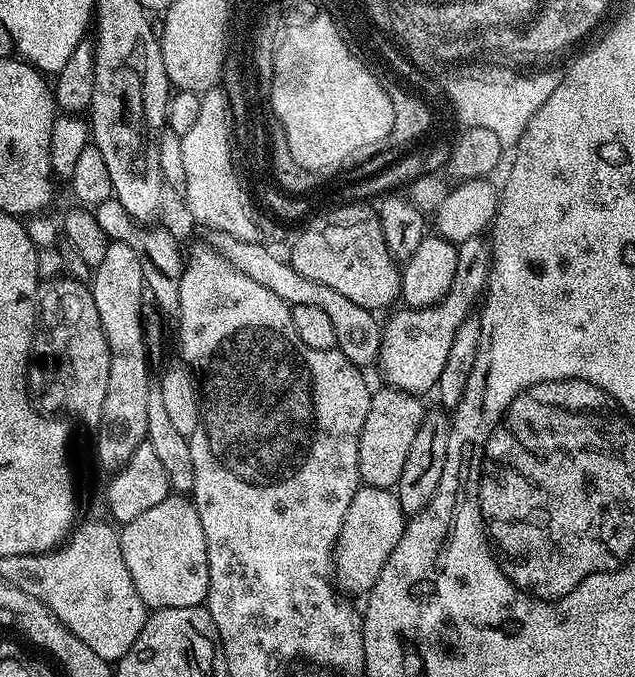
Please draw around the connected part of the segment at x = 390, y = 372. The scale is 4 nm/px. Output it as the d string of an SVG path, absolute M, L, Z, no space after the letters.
M436 304L429 308L405 307L392 320L384 320L378 368L384 371L389 385L404 392L425 394L432 392L449 357L450 346L446 332L436 332Z

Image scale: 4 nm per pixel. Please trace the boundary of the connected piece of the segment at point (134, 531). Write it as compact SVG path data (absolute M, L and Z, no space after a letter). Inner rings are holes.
M170 494L158 506L138 514L134 522L123 525L119 533L126 570L130 570L134 590L138 590L145 608L199 608L207 601L210 566L206 558L206 534L202 534L195 504L183 495Z

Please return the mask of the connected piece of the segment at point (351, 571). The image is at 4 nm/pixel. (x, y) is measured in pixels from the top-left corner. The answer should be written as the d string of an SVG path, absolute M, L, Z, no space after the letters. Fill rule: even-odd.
M362 486L356 491L350 510L346 510L346 518L342 520L334 553L334 574L345 593L366 594L374 582L378 582L378 574L382 574L386 558L394 554L398 538L402 538L405 523L404 511L393 489Z

